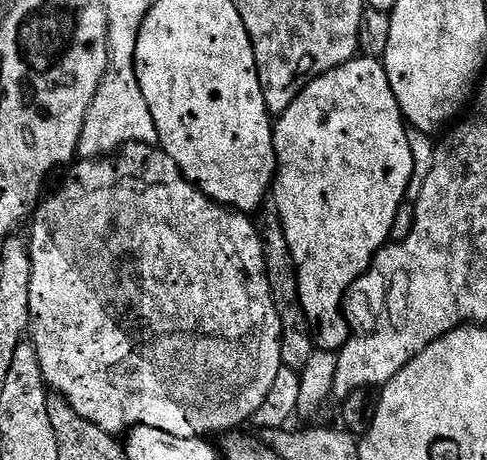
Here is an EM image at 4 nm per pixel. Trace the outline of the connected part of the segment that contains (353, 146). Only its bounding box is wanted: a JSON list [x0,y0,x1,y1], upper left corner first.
[271,55,413,351]

